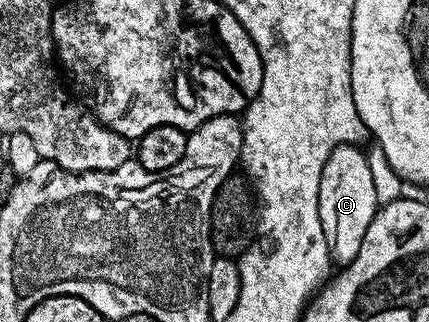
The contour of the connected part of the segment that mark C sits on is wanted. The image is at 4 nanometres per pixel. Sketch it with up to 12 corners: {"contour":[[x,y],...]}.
{"contour":[[336,147],[318,183],[333,262],[347,266],[378,208],[368,153]]}

